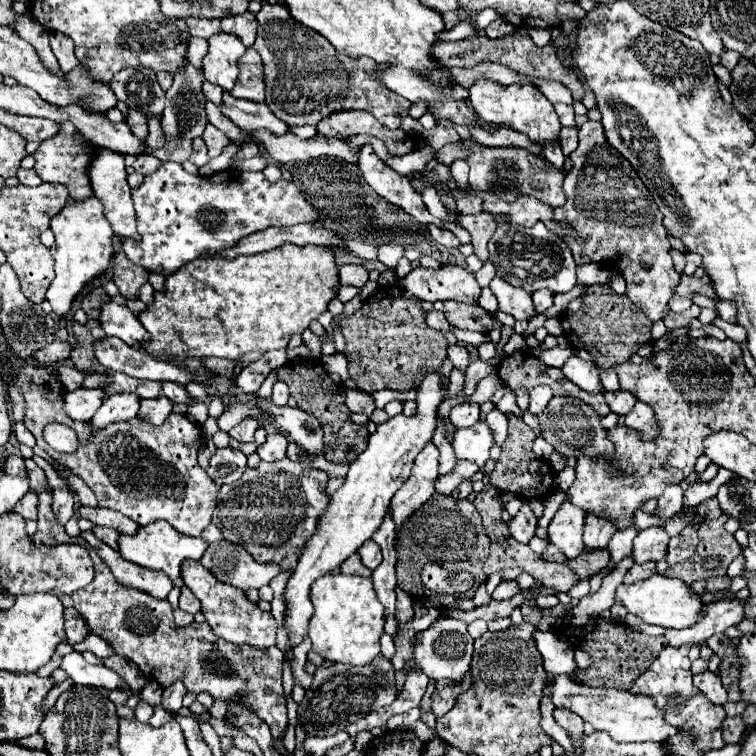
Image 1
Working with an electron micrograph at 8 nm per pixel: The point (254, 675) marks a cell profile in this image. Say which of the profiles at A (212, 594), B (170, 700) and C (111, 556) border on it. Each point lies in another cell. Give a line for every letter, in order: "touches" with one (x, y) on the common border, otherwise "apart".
A: touches (234, 643)
B: touches (176, 681)
C: touches (114, 575)

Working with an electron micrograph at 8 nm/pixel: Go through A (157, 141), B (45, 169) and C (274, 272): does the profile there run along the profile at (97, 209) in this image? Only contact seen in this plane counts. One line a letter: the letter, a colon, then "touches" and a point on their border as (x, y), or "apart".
A: apart
B: touches (82, 199)
C: apart

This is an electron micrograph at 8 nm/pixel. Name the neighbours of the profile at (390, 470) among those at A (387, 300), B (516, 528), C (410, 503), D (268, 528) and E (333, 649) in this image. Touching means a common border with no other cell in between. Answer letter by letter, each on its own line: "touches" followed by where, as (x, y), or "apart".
A: touches (424, 377)
B: apart
C: touches (408, 475)
D: touches (312, 533)
E: touches (311, 600)

